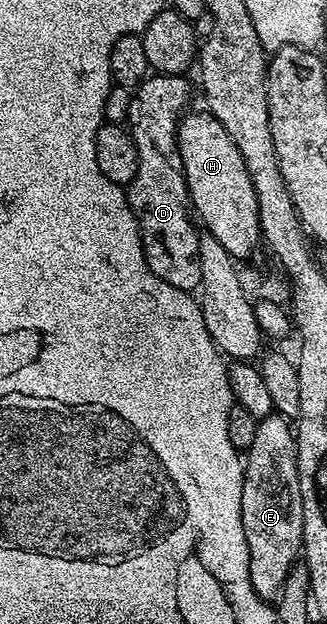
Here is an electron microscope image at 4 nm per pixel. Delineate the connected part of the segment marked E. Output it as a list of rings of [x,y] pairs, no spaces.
[[[273,414],[270,416],[261,416],[258,420],[257,434],[254,436],[254,442],[250,443],[246,449],[246,459],[244,465],[244,481],[242,482],[242,530],[246,534],[246,546],[250,554],[250,574],[252,575],[252,584],[256,587],[256,593],[266,601],[279,597],[280,587],[286,582],[290,570],[298,563],[302,556],[304,547],[304,511],[302,510],[302,490],[300,489],[300,479],[298,478],[298,462],[296,461],[296,434],[289,417]]]

